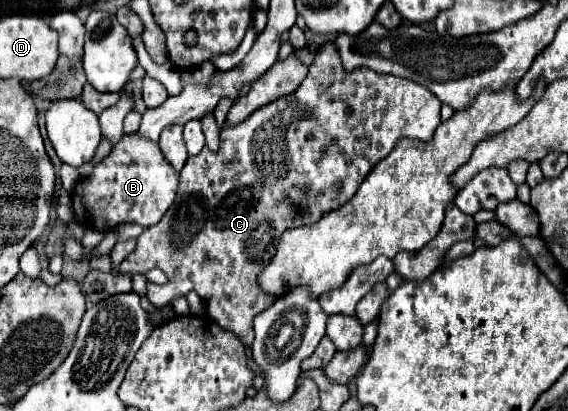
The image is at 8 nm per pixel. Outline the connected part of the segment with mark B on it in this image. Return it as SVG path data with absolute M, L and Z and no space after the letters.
M137 133L123 135L123 139L113 145L111 153L95 165L91 175L77 181L71 195L73 217L79 225L99 231L111 231L123 223L149 227L161 221L171 207L177 185L179 173L165 161L157 143L137 137Z

